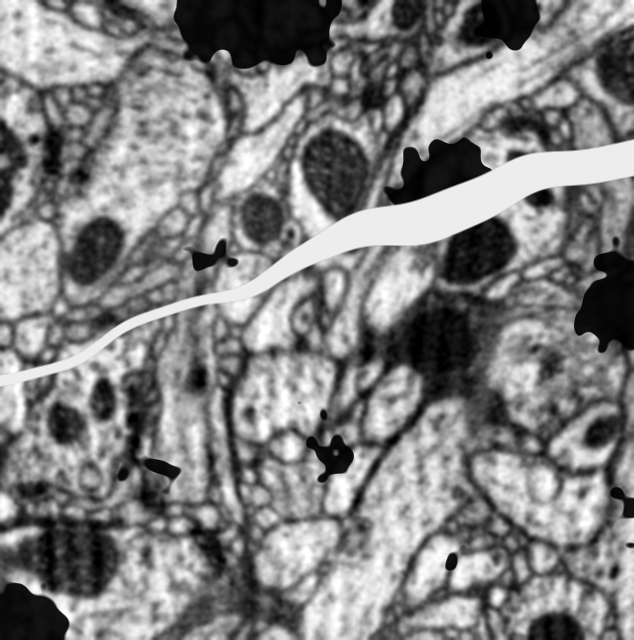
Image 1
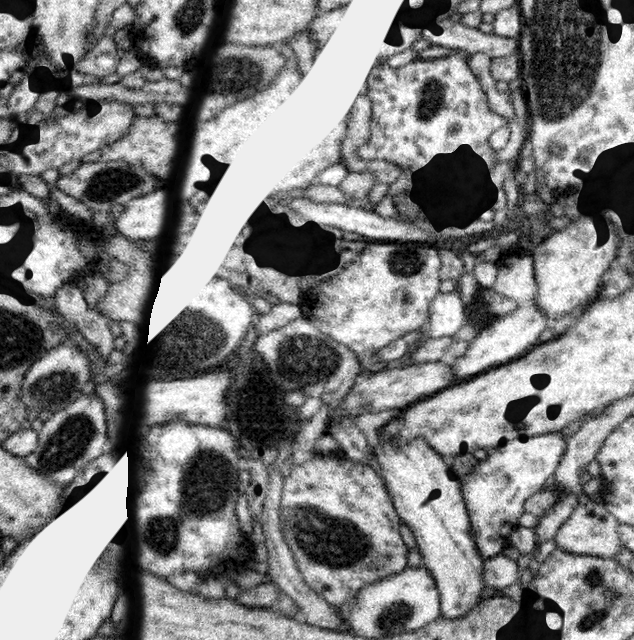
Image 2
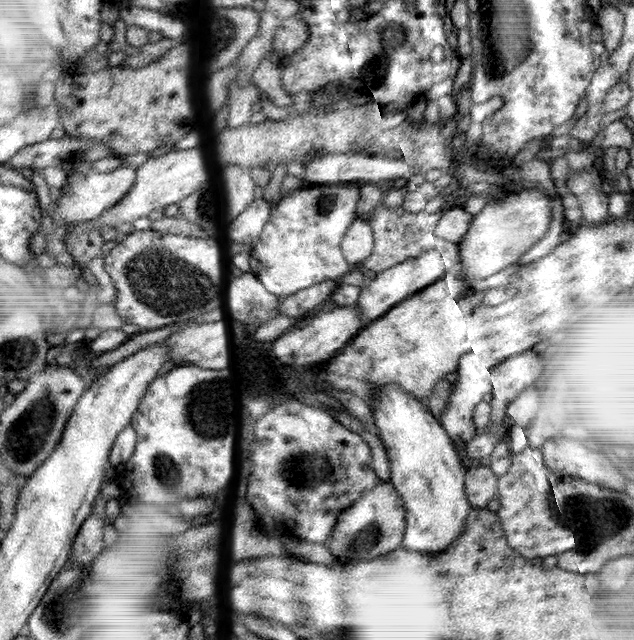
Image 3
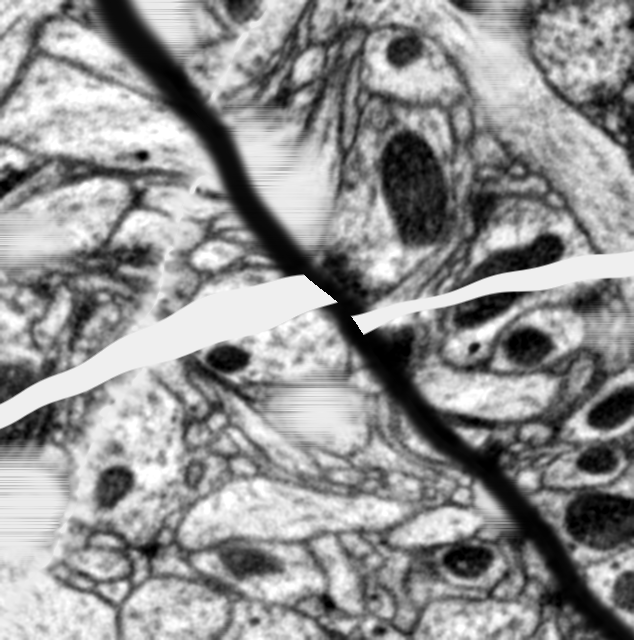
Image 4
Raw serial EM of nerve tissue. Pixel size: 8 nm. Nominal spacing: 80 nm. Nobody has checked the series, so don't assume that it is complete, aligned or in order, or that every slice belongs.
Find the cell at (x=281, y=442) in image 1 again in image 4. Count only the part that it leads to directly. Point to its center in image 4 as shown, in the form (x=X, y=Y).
(x=216, y=254)

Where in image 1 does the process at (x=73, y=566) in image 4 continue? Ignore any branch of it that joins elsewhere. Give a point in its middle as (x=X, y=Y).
(x=30, y=334)

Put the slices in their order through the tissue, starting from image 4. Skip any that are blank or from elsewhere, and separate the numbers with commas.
4, 2, 3, 1

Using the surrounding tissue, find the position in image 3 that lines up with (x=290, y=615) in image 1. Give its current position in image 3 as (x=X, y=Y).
(x=572, y=232)

